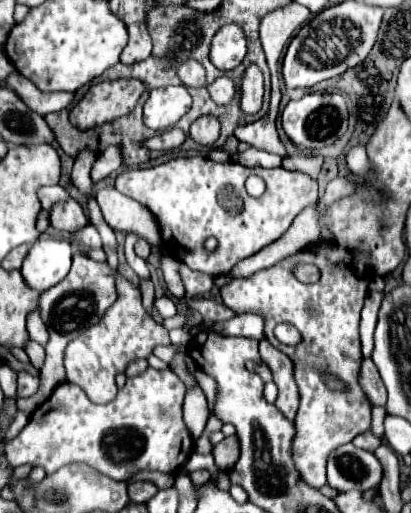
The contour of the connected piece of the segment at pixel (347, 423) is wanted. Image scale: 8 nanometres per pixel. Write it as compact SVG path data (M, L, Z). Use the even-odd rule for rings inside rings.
M330 244L330 256L318 256L318 258L310 258L310 256L318 256L318 248L310 248L310 250L302 250L296 256L290 256L270 268L264 268L248 278L234 278L230 284L226 284L220 292L222 292L222 302L226 306L230 306L232 310L236 310L236 314L242 312L250 312L250 314L258 314L264 318L264 336L270 344L278 344L276 348L280 352L284 352L286 356L292 358L294 362L294 378L296 384L300 388L300 408L296 412L294 418L294 428L296 428L296 436L292 440L292 458L294 458L294 466L300 474L300 478L312 486L312 488L322 488L326 484L326 458L330 454L330 450L352 442L354 436L368 432L370 430L370 402L358 382L360 378L360 364L362 364L362 352L360 352L360 336L358 336L358 324L360 324L360 310L364 304L364 298L368 294L368 284L372 280L372 272L368 268L368 258L366 254L354 254L354 260L348 264L348 256L350 252ZM302 258L310 258L318 268L320 268L320 280L314 284L305 284L296 280L294 276L294 266L302 264ZM280 322L288 322L294 324L300 334L302 334L302 344L298 346L284 346L274 338L274 326ZM320 370L330 370L332 374L340 376L346 384L348 384L348 392L332 392L320 378Z

